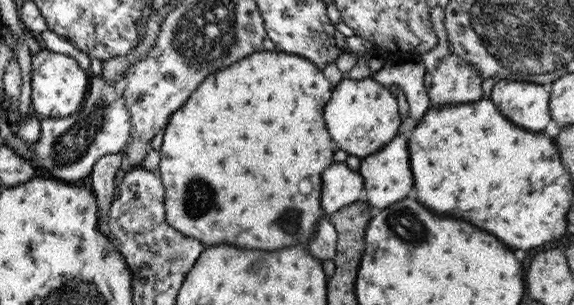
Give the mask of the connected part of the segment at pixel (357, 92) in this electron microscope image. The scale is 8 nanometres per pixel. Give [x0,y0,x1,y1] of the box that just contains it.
[324,77,401,158]

